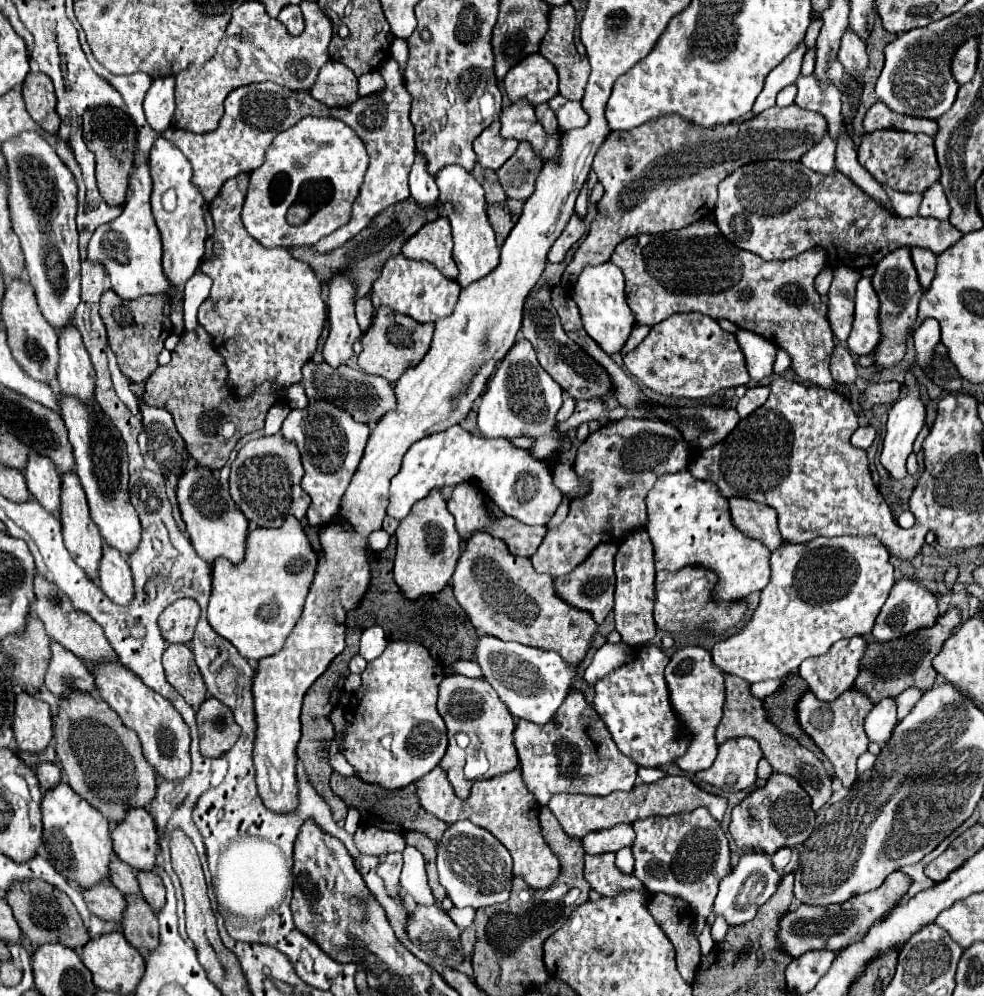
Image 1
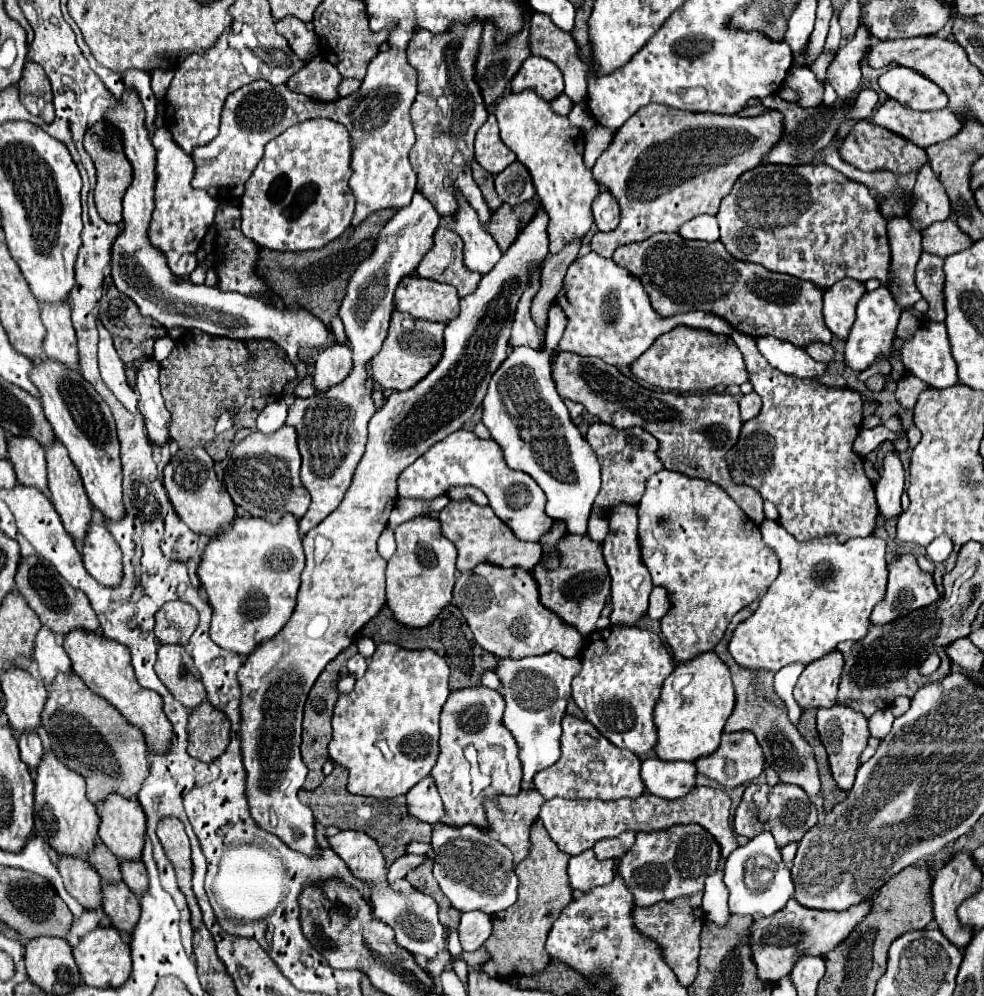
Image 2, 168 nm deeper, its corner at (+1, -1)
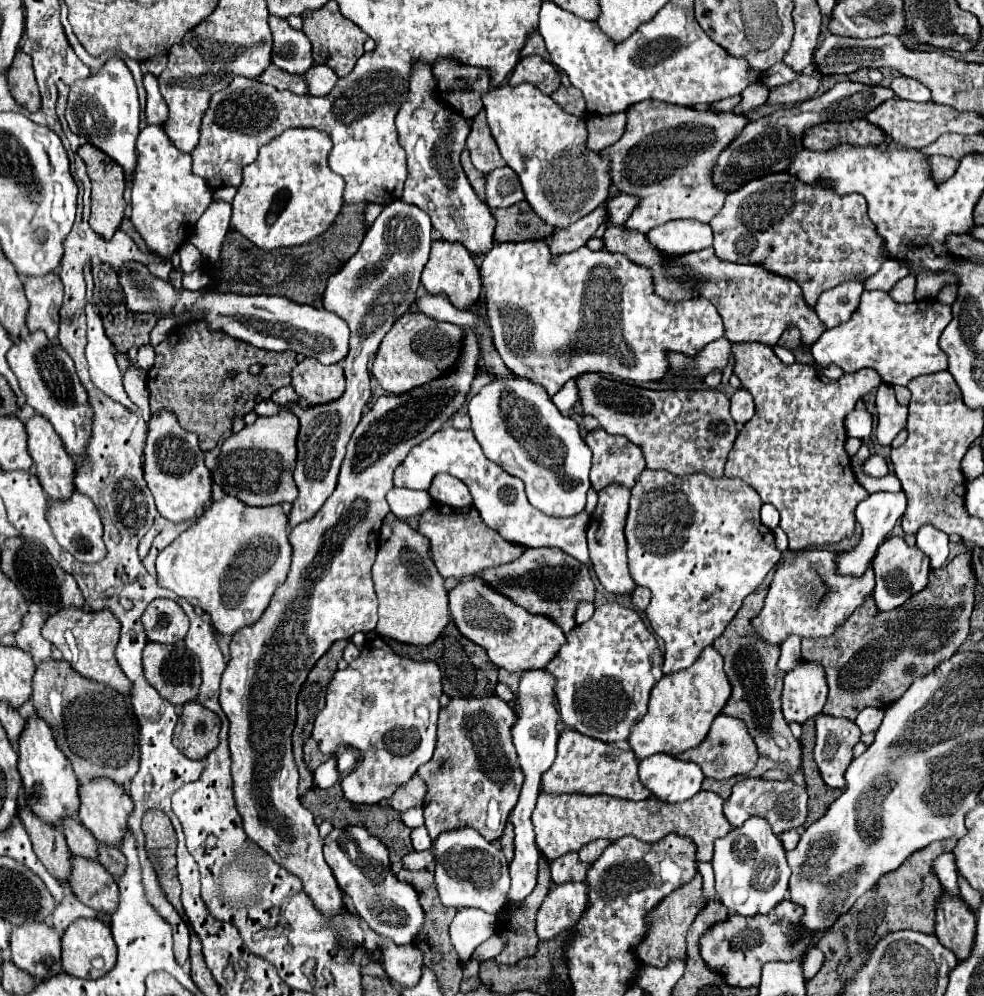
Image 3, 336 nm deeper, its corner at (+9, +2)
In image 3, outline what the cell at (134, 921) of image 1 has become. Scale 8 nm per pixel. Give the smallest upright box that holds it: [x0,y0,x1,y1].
[71,856,119,914]

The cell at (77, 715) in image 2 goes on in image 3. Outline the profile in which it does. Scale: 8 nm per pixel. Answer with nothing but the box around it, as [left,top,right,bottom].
[33,660,139,786]

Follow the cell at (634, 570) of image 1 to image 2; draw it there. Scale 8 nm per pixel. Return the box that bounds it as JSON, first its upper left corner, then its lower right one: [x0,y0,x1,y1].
[601,503,653,625]

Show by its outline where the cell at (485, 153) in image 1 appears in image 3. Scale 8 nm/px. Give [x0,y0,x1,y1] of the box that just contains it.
[467,110,505,174]

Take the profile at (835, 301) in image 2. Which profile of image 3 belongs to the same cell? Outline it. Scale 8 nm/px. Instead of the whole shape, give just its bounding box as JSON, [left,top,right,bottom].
[815,282,863,328]

